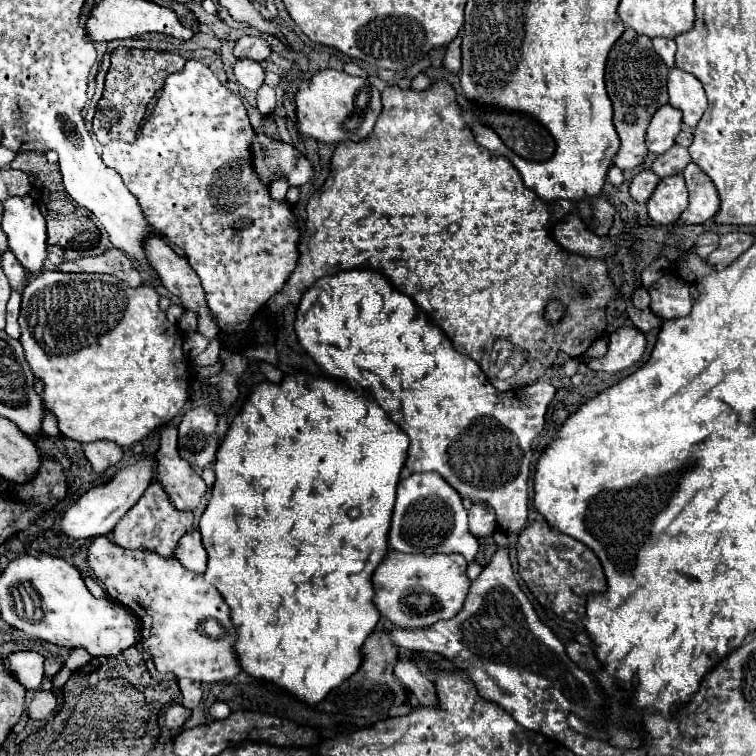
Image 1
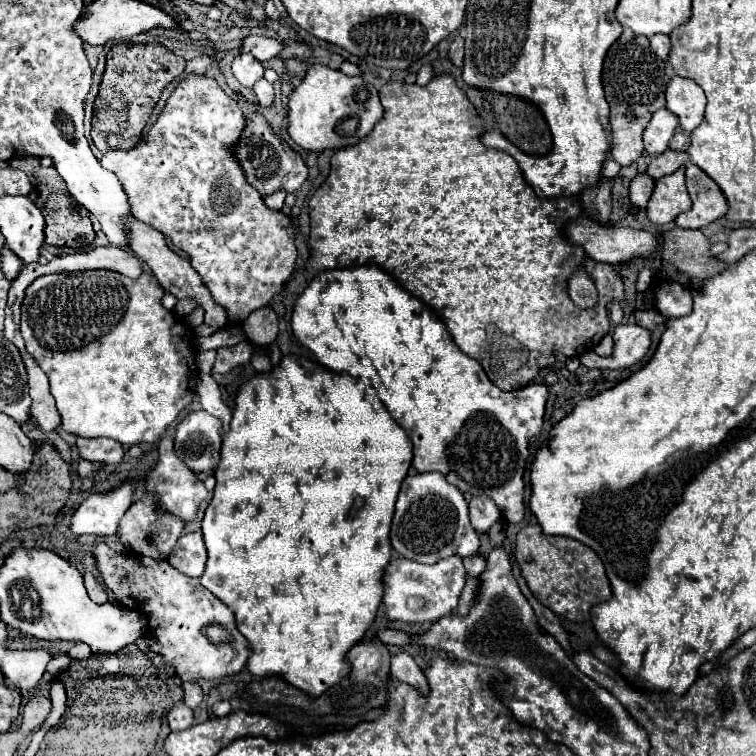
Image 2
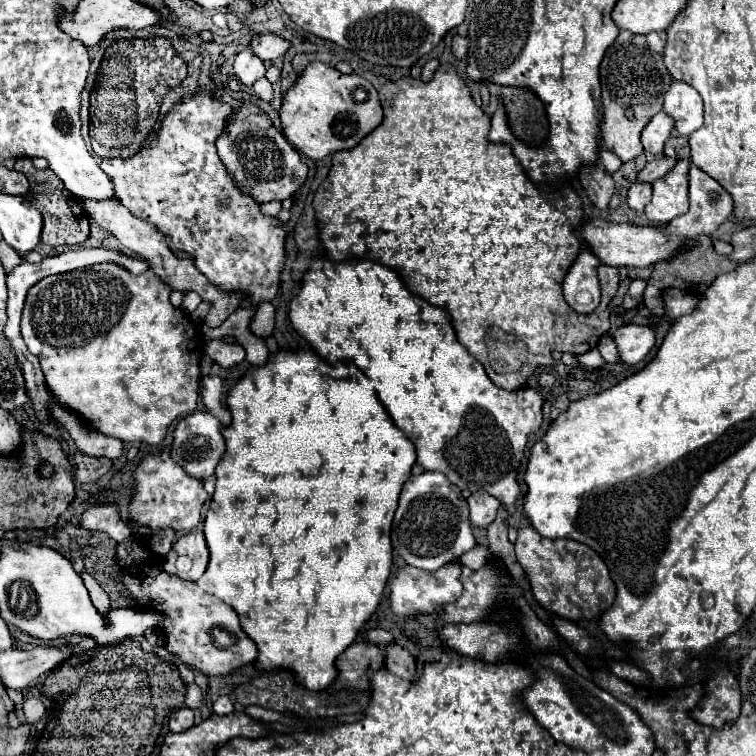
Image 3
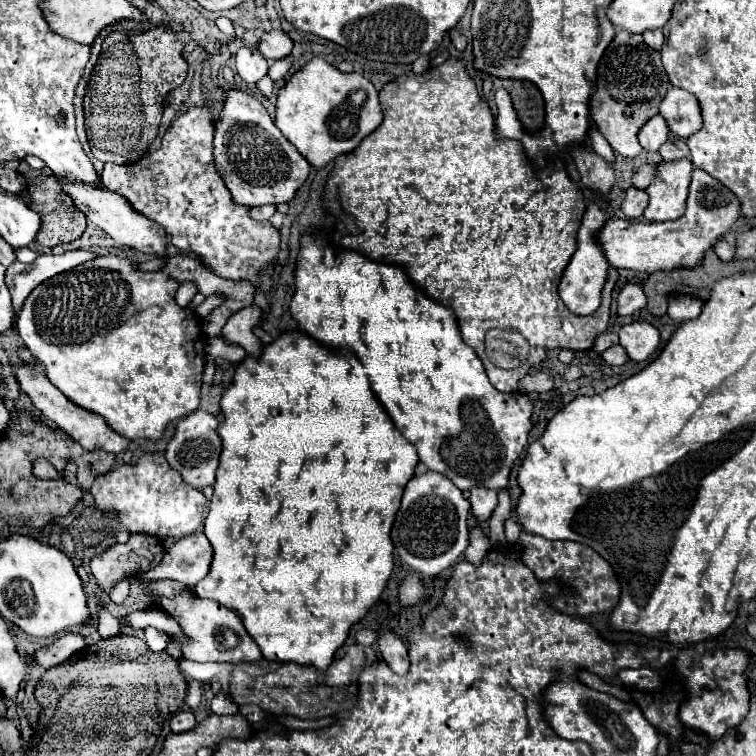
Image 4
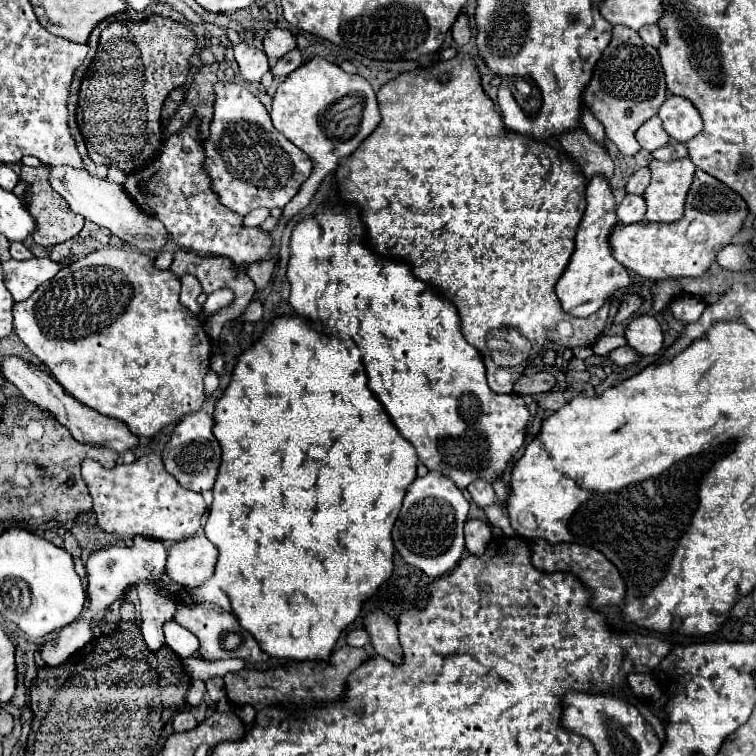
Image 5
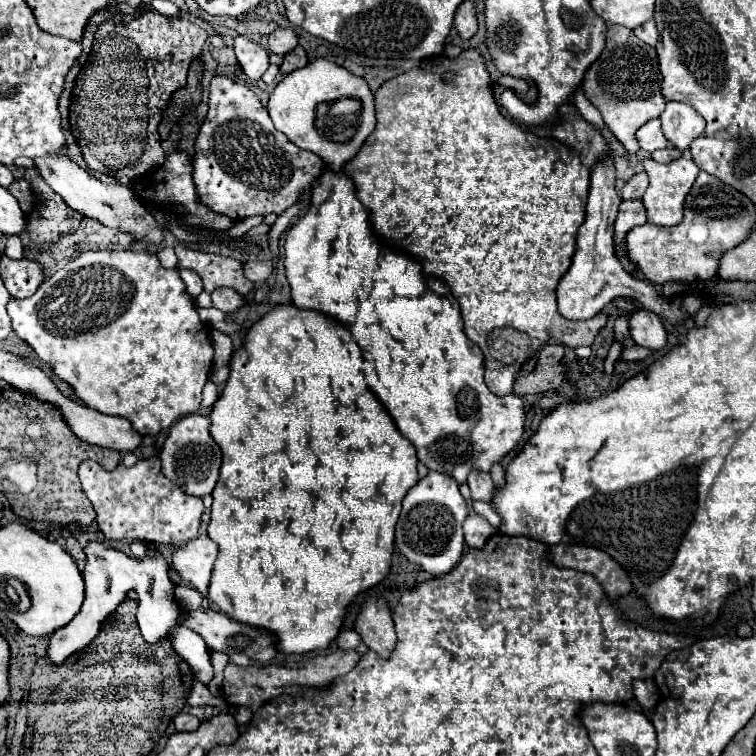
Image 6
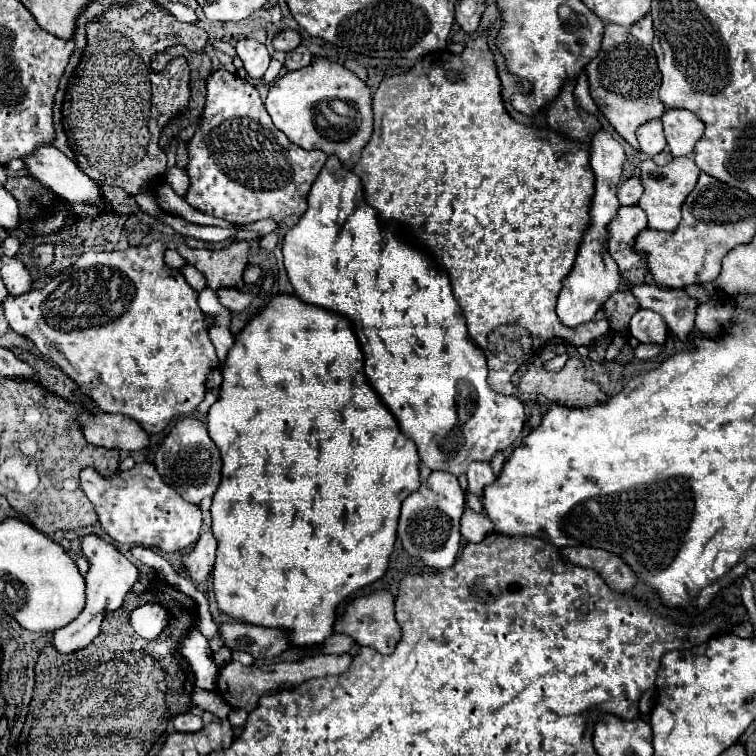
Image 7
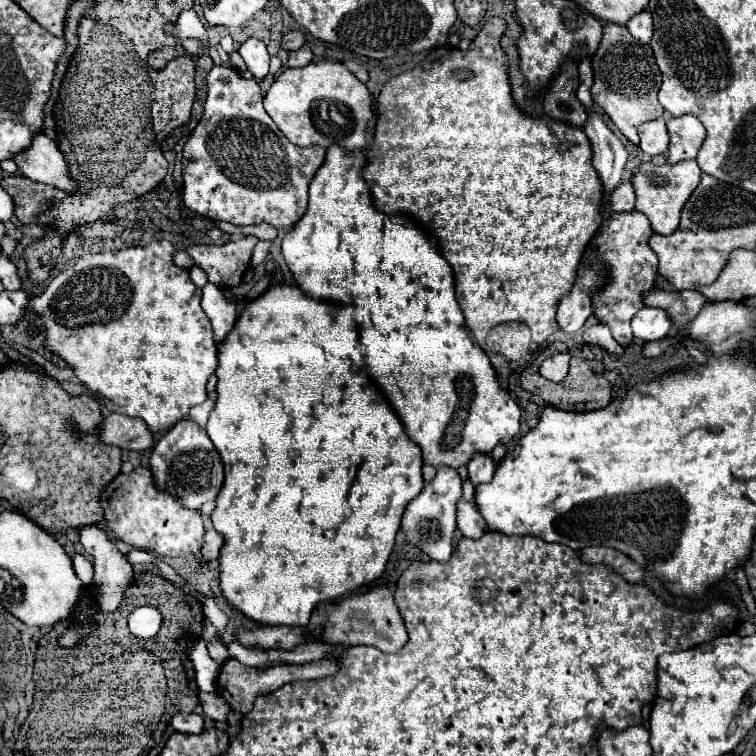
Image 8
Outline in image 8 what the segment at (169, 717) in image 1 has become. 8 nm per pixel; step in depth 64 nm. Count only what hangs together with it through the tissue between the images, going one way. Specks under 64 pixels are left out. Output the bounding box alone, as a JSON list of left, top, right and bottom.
[172,714,204,734]

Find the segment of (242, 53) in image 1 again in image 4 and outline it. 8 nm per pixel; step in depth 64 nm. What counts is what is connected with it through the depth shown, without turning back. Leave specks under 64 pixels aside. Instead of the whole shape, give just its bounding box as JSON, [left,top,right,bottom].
[258,30,292,60]

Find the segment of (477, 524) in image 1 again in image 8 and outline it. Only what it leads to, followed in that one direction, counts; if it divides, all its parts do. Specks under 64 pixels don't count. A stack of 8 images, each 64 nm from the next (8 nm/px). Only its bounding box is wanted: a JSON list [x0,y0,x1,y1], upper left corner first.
[468,452,494,488]

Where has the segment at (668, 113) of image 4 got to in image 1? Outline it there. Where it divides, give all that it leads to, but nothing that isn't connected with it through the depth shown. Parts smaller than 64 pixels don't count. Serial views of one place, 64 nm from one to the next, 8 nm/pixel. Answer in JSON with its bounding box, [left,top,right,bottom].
[668,66,706,128]

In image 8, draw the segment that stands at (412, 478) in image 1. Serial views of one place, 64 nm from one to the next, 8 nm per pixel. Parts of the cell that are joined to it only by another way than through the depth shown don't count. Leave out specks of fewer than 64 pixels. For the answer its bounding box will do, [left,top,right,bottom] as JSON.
[402,468,462,562]

